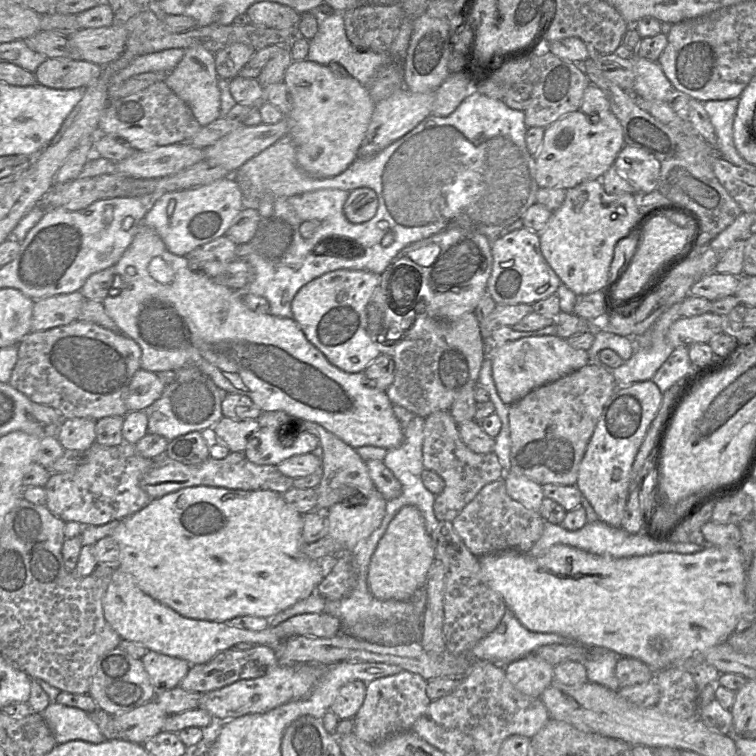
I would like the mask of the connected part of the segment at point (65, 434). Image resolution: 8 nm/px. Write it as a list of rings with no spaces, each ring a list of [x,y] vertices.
[[[73,418],[63,420],[57,438],[64,450],[73,450],[85,453],[96,441],[97,421],[90,418]]]

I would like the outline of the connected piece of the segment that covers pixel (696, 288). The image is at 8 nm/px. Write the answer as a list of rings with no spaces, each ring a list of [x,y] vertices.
[[[710,273],[695,282],[690,295],[704,297],[709,301],[734,295],[738,289],[739,277],[731,274]]]

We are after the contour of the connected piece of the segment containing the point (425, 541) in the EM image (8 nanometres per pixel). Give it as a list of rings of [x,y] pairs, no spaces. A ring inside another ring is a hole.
[[[414,505],[403,506],[389,523],[373,553],[367,576],[369,591],[380,600],[408,601],[425,588],[433,561],[433,542],[421,511]]]

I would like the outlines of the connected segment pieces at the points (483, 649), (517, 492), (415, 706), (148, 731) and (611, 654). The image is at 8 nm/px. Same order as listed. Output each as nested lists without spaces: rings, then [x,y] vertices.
[[[506,609],[497,628],[474,645],[470,656],[472,660],[506,666],[540,646],[572,643],[574,642],[558,634],[528,630]]]
[[[509,471],[504,477],[508,495],[527,509],[539,512],[545,498],[542,486],[533,480]]]
[[[409,671],[367,683],[364,702],[353,718],[352,733],[364,742],[376,745],[391,735],[411,731],[414,723],[431,702],[426,690],[427,680]]]
[[[154,701],[112,716],[119,731],[119,739],[142,745],[163,731],[163,725],[168,717],[161,706]]]
[[[592,648],[591,651],[591,659],[583,663],[587,681],[618,691],[619,681],[615,676],[615,665],[622,656],[607,648]]]

